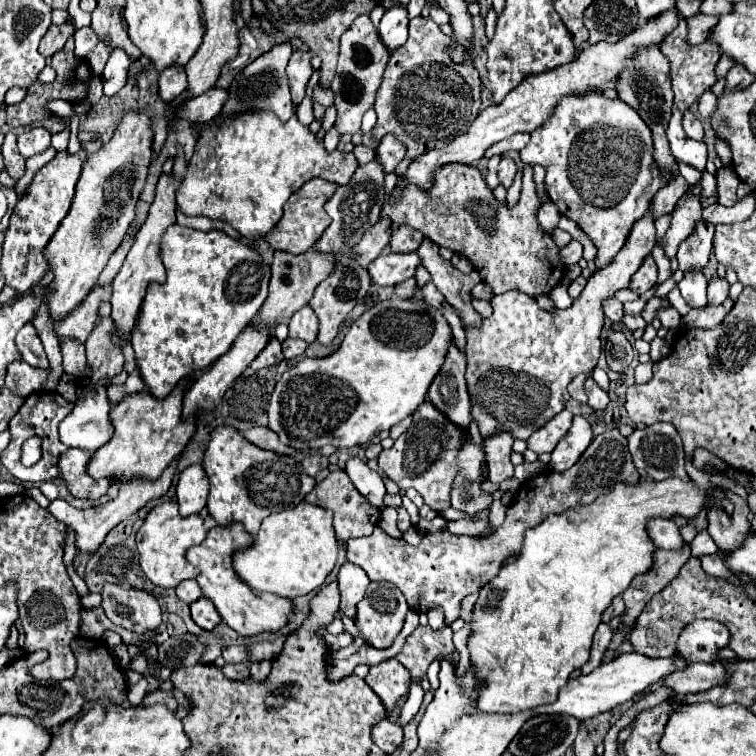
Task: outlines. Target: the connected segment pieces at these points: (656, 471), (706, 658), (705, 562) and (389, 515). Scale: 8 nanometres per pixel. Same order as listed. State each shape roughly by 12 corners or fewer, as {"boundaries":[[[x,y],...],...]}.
{"boundaries":[[[671,422],[629,436],[635,466],[651,480],[691,480]],[[695,620],[679,636],[677,654],[715,662],[729,632]],[[703,556],[701,566],[709,576],[735,578],[721,556]],[[385,508],[381,512],[379,526],[399,536],[397,510]]]}

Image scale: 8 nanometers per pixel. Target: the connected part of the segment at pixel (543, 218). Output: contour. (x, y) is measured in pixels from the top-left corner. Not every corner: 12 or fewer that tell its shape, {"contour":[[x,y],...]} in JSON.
{"contour":[[553,202],[541,204],[537,222],[545,232],[557,228],[559,216]]}

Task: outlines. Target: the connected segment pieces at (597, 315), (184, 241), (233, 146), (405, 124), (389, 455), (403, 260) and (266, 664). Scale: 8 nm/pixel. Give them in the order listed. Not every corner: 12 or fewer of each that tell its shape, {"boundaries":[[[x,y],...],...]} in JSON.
{"boundaries":[[[653,208],[565,310],[495,296],[467,332],[481,436],[529,440],[599,360],[603,302],[655,248]],[[221,230],[163,234],[131,330],[165,398],[229,352],[269,266]],[[235,116],[201,134],[177,210],[227,222],[253,248],[287,198],[349,184],[295,116]],[[413,18],[377,90],[375,128],[407,148],[401,178],[481,110],[471,60],[431,18]],[[433,402],[379,466],[439,514],[469,440]],[[383,252],[367,270],[377,286],[415,274],[419,256]],[[271,660],[253,662],[251,678],[261,682],[271,672]]]}

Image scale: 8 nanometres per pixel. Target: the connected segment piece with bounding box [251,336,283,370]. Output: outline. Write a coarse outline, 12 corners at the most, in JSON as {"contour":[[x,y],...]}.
{"contour":[[271,336],[267,348],[251,362],[253,370],[283,360],[281,342]]}

